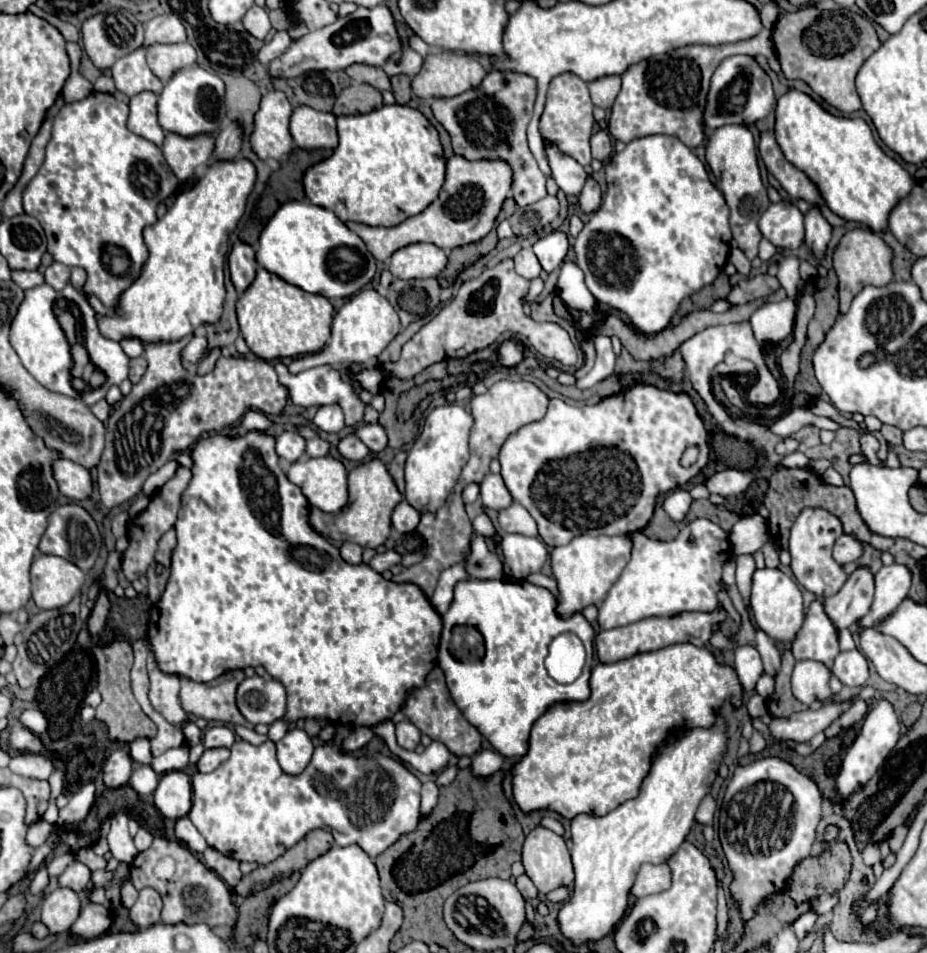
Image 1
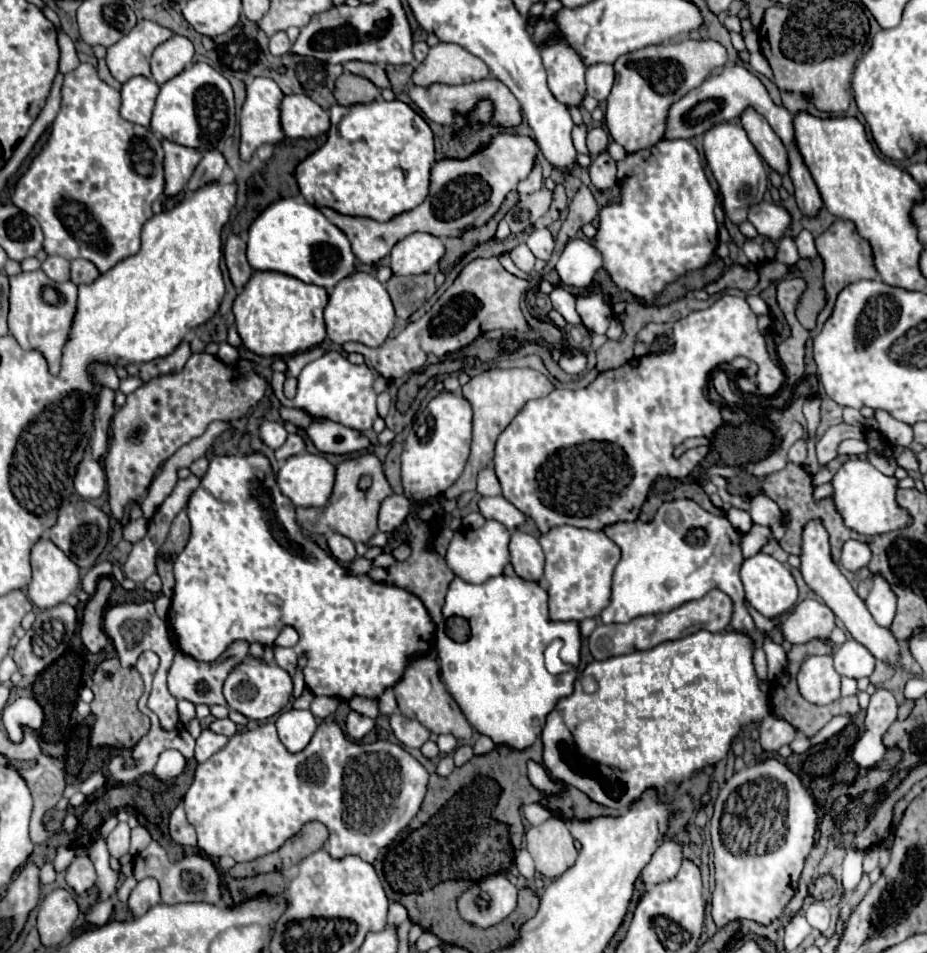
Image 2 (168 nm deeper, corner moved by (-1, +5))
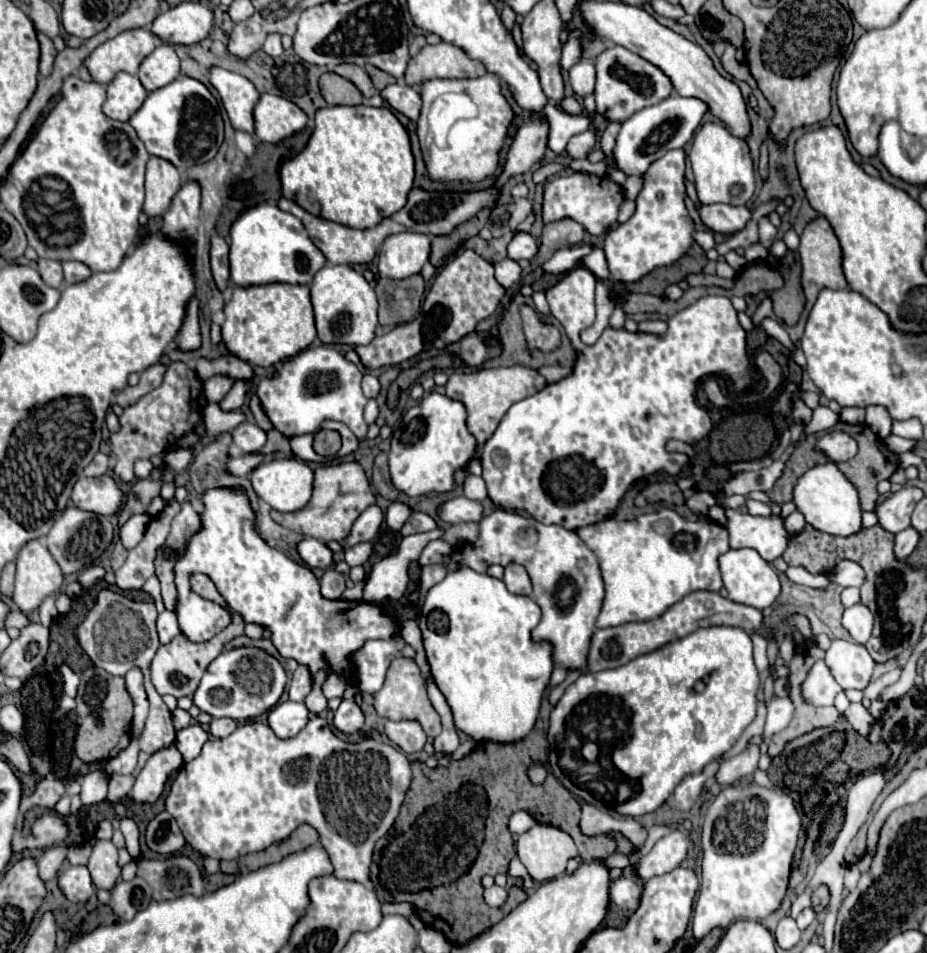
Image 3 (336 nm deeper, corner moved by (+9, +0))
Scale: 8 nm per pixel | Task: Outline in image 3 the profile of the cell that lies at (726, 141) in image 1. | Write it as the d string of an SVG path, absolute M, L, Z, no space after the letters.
M703 123L693 137L693 173L697 195L705 205L745 205L755 191L755 173L749 147L743 139L729 133L727 127L717 123Z

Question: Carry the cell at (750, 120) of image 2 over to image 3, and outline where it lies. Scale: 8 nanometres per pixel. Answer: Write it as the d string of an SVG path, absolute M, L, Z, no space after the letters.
M581 1L579 7L583 13L583 21L593 29L593 33L599 39L621 45L621 47L641 55L649 63L657 65L671 79L671 83L679 95L703 99L709 105L709 111L715 117L719 117L735 137L741 137L743 141L747 141L747 137L751 133L751 119L749 119L747 103L741 95L741 89L737 87L735 81L719 75L711 57L697 43L693 43L693 41L685 39L683 35L671 31L669 27L661 25L653 15L649 15L645 9L635 7L635 5Z

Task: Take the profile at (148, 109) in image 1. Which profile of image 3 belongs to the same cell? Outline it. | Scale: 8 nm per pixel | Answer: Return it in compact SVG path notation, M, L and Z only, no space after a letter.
M117 73L117 77L107 85L107 101L103 113L115 121L129 121L133 113L143 105L147 97L145 87L135 75Z

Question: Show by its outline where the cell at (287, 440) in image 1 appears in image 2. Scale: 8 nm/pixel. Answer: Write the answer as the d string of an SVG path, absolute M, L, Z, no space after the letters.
M265 420L259 426L259 438L261 438L261 442L265 446L269 446L269 448L275 450L275 448L279 448L287 440L287 432L285 432L285 428L283 428L281 422Z

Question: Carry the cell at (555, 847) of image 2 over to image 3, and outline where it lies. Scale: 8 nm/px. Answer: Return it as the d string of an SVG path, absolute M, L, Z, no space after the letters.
M541 823L519 835L515 849L527 873L539 883L563 875L567 861L577 857L577 847L565 831Z

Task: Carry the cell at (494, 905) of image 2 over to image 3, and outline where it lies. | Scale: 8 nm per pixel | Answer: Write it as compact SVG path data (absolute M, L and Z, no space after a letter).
M493 885L493 887L485 889L483 897L485 897L485 903L489 907L501 907L505 903L505 899L507 899L507 889L503 889L499 885Z

